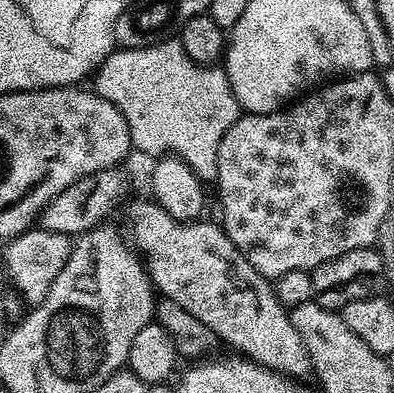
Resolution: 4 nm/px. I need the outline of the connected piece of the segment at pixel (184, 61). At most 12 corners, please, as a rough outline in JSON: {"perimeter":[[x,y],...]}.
{"perimeter":[[177,38],[118,47],[92,87],[135,152],[217,180],[240,114],[221,66]]}

